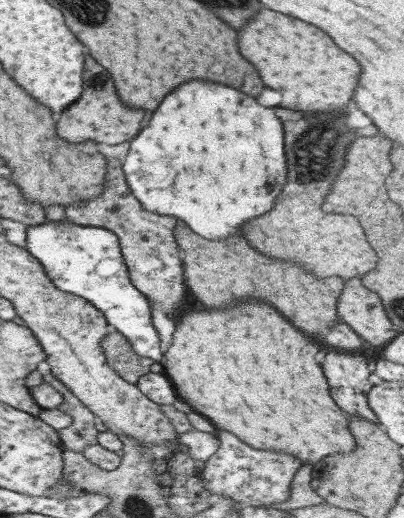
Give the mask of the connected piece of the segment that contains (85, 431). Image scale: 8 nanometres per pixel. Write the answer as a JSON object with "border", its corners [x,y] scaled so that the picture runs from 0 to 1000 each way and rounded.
{"border":[[[205,778],[193,792],[171,792],[178,817],[158,828],[139,830],[161,863],[203,873],[220,859],[243,857],[243,830],[235,826],[238,805]]]}

